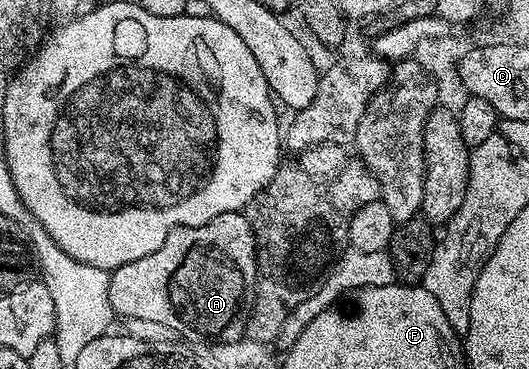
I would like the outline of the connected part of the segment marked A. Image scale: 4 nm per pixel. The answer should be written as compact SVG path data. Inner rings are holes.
M235 210L234 212L222 212L222 216L214 216L201 226L175 226L166 236L162 248L150 252L150 256L142 256L142 260L130 260L130 264L122 264L118 269L111 271L108 276L108 299L112 305L113 315L121 319L137 318L138 320L154 320L158 324L166 324L177 335L179 334L209 334L212 340L220 342L238 341L244 337L248 313L252 310L252 301L256 295L256 237L250 228L250 220L247 213Z

